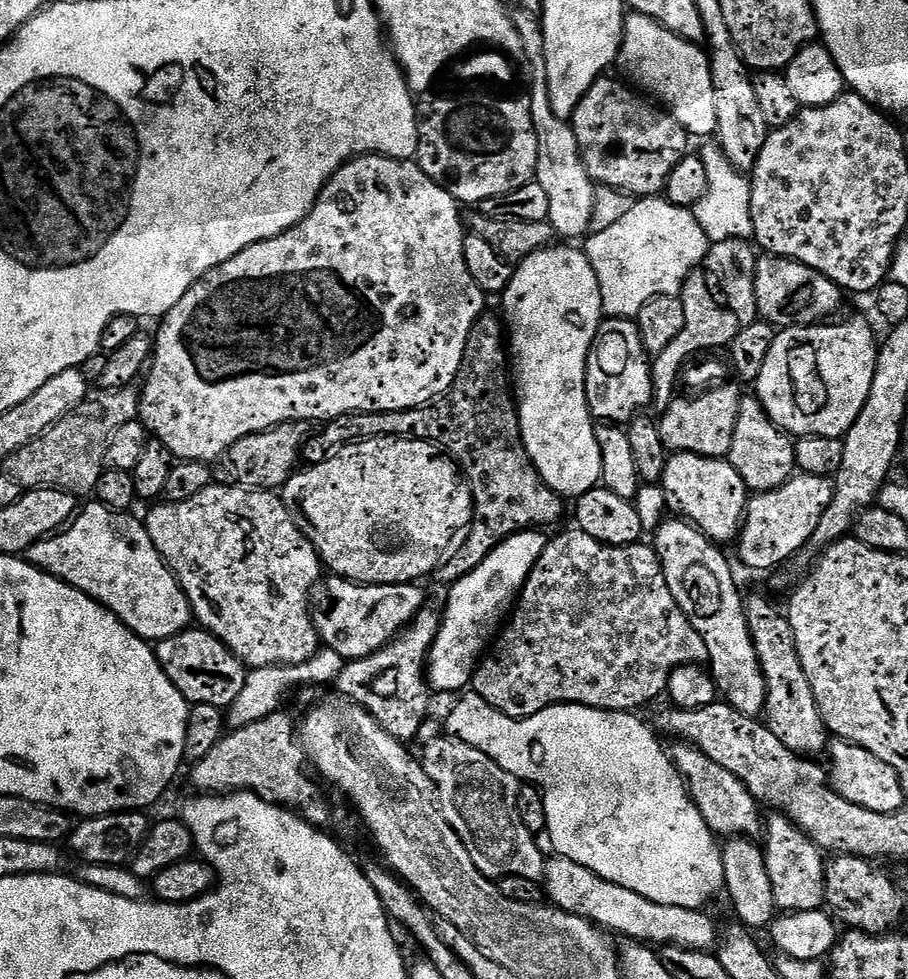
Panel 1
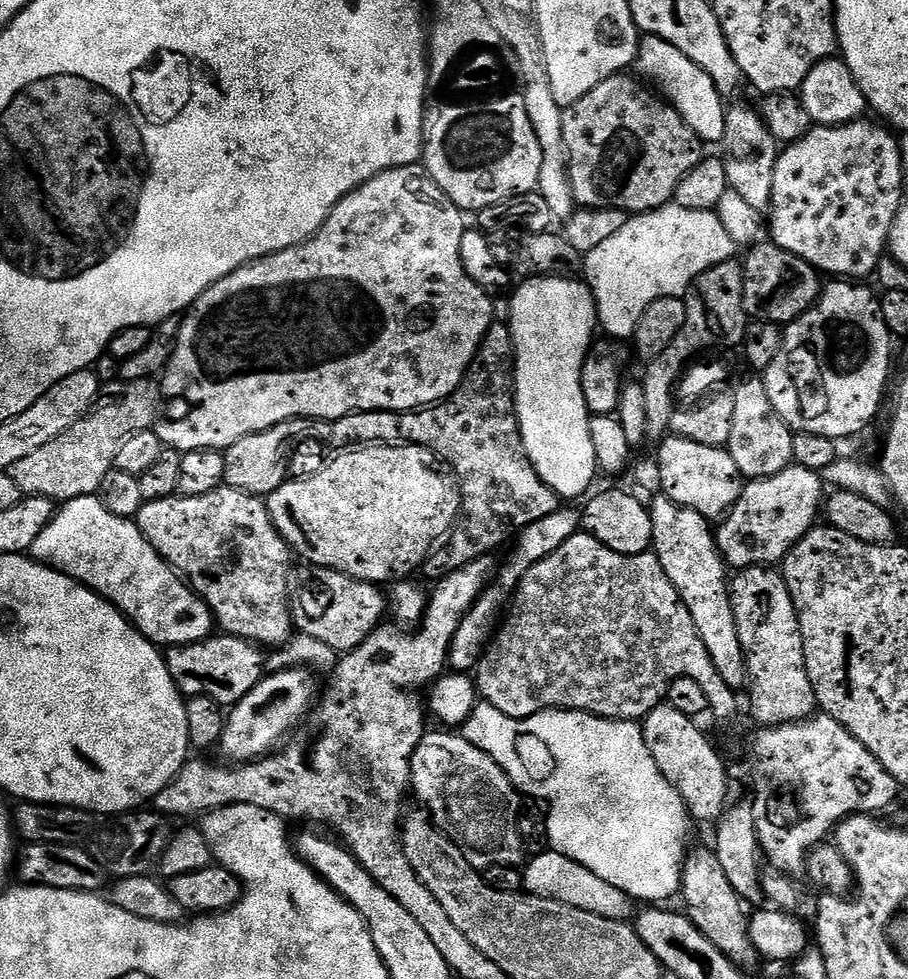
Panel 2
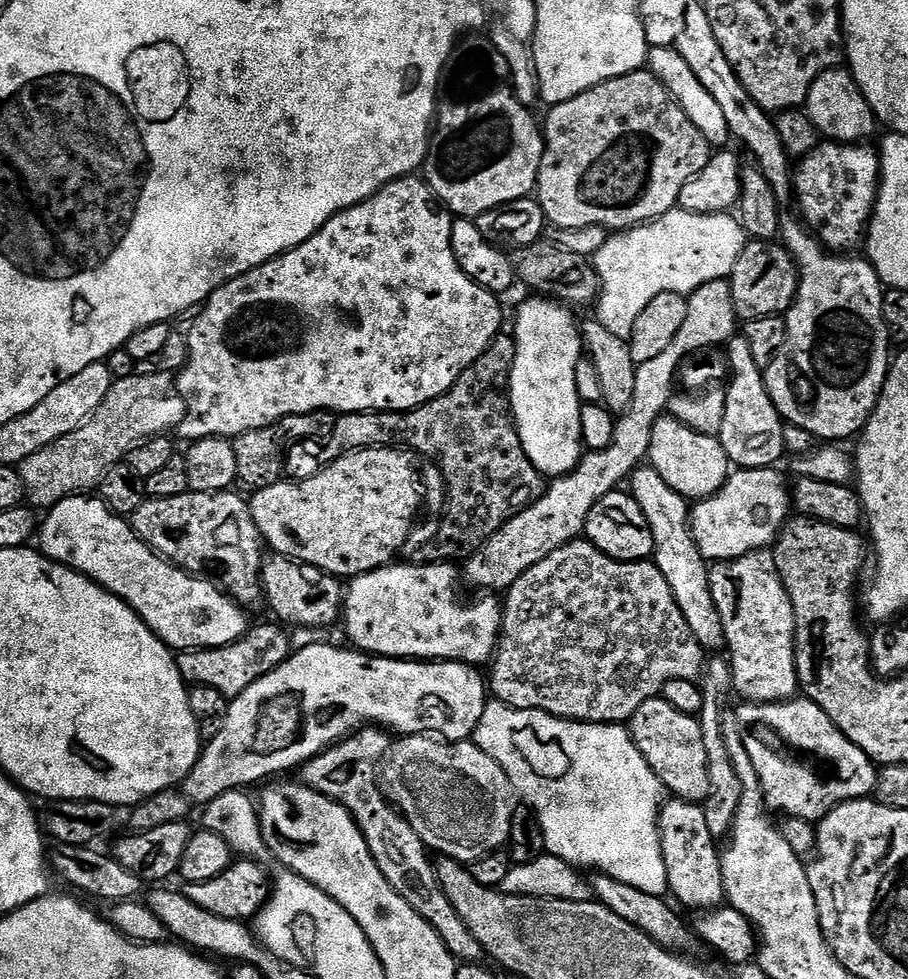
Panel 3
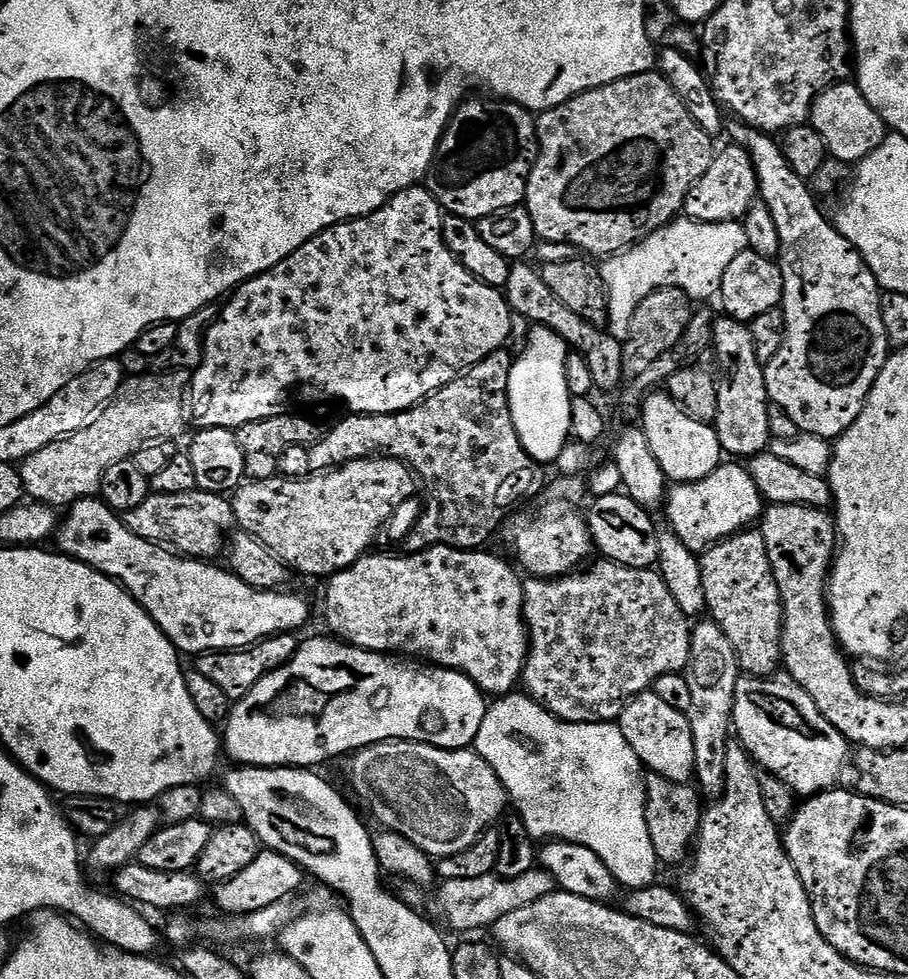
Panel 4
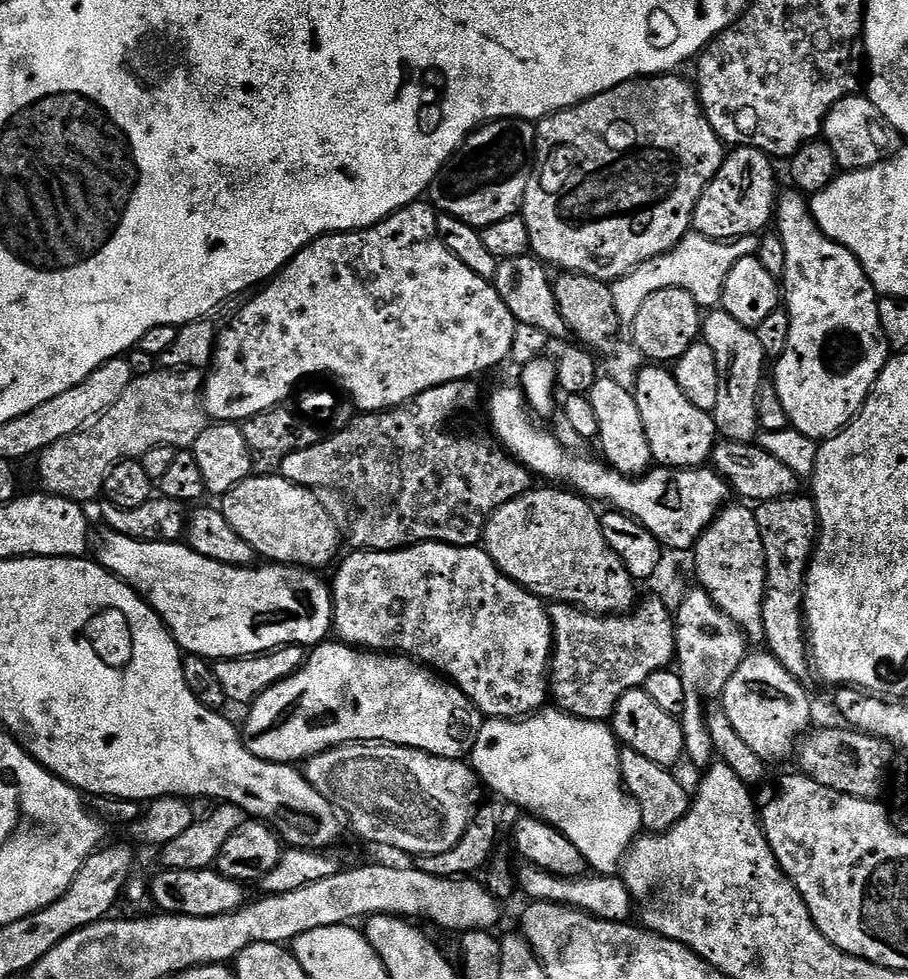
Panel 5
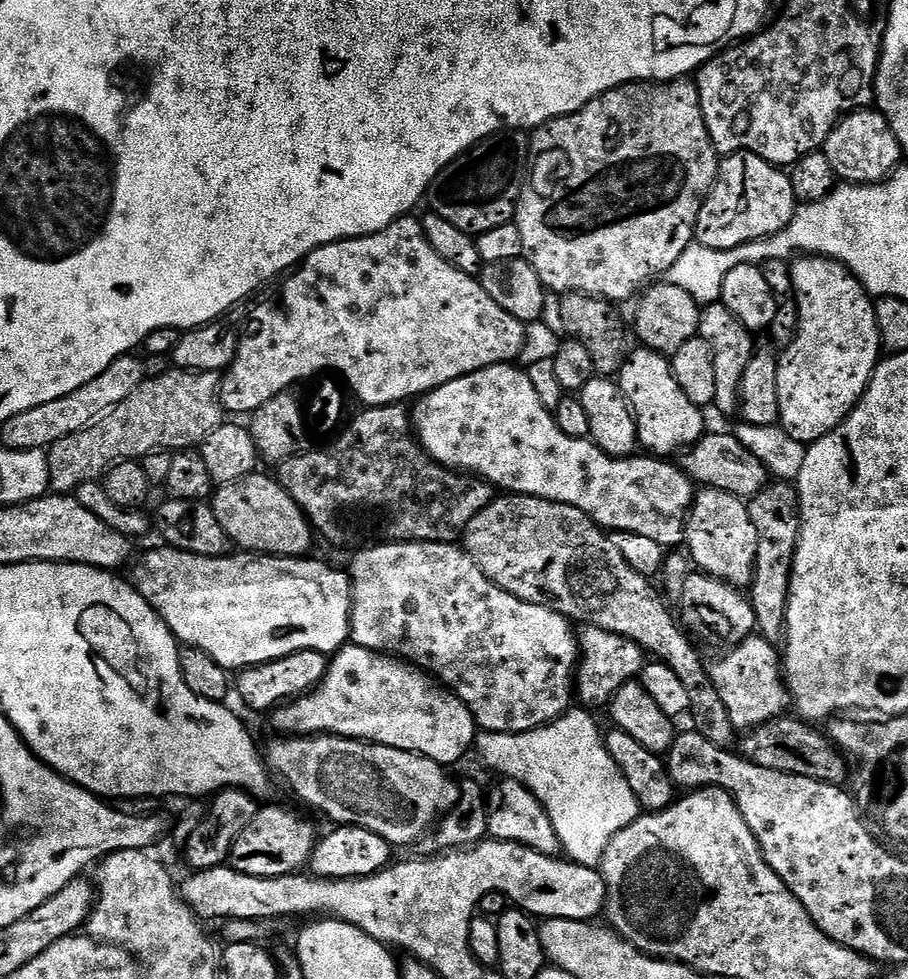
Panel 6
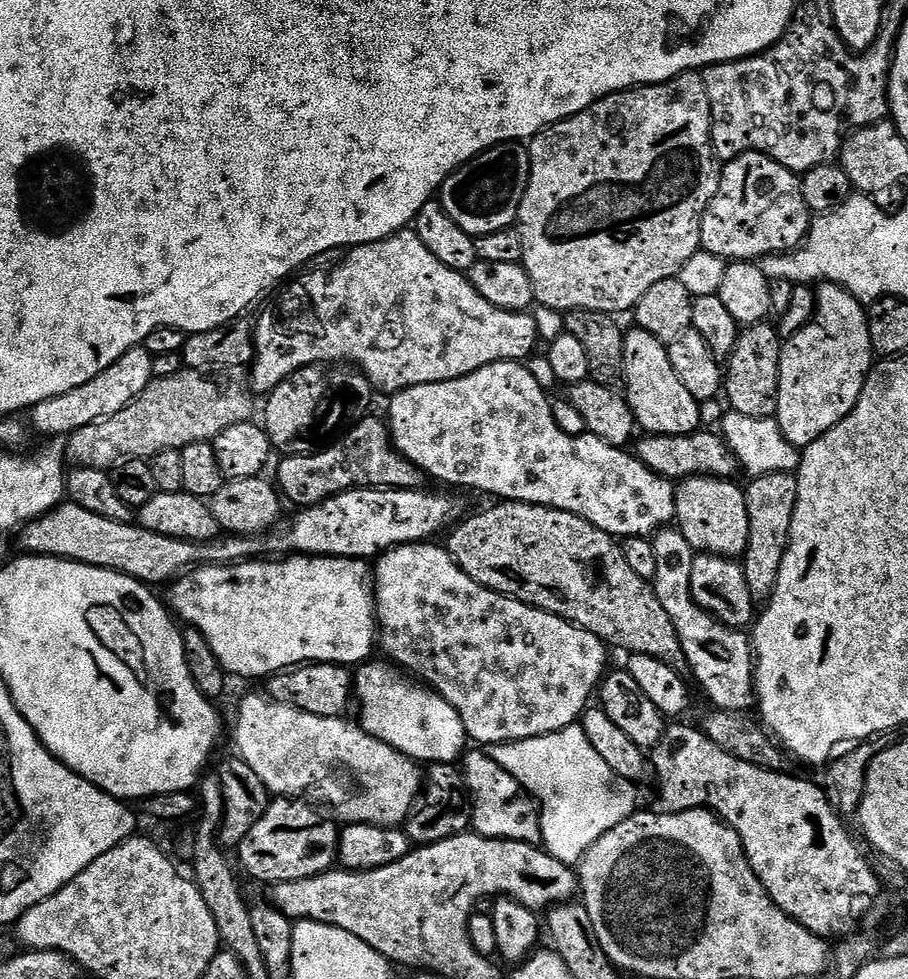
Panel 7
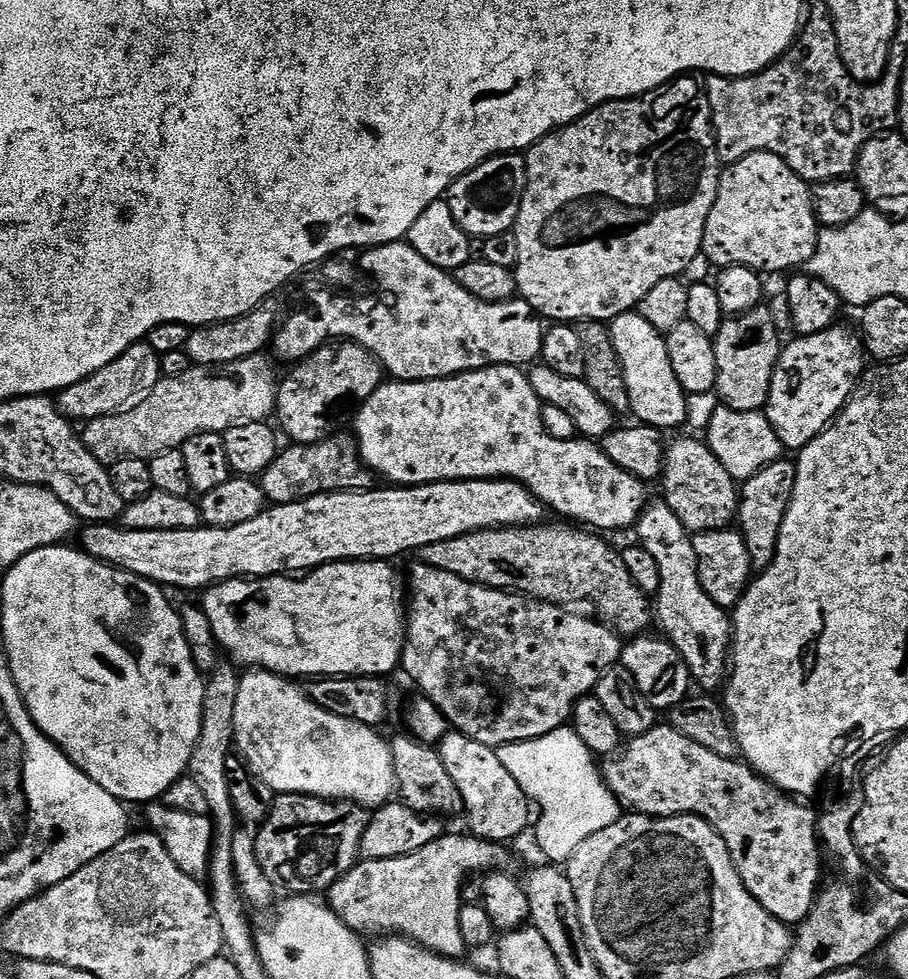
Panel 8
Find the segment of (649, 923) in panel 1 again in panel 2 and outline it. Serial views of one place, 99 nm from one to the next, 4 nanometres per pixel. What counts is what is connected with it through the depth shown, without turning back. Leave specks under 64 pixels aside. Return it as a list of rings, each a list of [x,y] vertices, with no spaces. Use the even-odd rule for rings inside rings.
[[[555,850],[540,852],[523,865],[523,891],[529,896],[546,898],[550,902],[562,902],[566,906],[574,906],[574,910],[586,910],[586,914],[598,914],[598,918],[631,921],[634,916],[634,901],[618,886],[610,886],[610,882],[598,878],[594,870],[586,870],[574,858],[566,858],[566,854]]]

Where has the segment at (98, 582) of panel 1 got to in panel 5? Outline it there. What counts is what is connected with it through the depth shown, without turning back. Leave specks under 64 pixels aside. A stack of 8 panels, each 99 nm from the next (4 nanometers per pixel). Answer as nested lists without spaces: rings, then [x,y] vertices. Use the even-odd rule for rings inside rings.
[[[104,530],[100,536],[98,562],[145,600],[160,615],[172,637],[185,653],[202,656],[209,662],[260,656],[287,644],[315,646],[325,643],[334,628],[332,619],[332,590],[319,580],[315,571],[287,564],[261,563],[239,568],[202,558],[184,542],[135,540],[133,536]]]

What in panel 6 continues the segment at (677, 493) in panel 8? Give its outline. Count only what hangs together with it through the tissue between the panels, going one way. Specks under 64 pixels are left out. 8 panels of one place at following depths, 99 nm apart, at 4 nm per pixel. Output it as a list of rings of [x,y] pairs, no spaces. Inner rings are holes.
[[[701,487],[695,493],[692,508],[684,529],[684,544],[692,555],[697,569],[708,576],[733,584],[741,590],[752,582],[752,569],[756,567],[758,538],[754,522],[750,522],[747,503],[726,490]]]

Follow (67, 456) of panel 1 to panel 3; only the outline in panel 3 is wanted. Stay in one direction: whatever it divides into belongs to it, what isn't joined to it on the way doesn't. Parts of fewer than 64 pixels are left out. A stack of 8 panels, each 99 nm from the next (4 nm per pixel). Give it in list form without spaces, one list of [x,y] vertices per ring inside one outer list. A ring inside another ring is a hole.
[[[149,370],[145,376],[137,374],[113,380],[110,394],[106,394],[92,419],[78,430],[42,446],[42,450],[30,454],[30,458],[18,465],[27,503],[33,509],[47,510],[66,498],[99,489],[106,470],[121,463],[136,444],[175,429],[185,414],[181,404],[171,372]]]

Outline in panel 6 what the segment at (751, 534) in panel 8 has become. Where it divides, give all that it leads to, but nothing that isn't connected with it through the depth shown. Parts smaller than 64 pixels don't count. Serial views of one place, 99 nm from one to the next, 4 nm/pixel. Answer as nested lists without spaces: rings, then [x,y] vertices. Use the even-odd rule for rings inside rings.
[[[770,482],[765,488],[747,501],[750,522],[754,522],[754,530],[758,538],[756,567],[752,569],[750,599],[759,635],[765,640],[779,641],[784,635],[784,606],[788,603],[788,586],[792,577],[792,559],[796,553],[796,539],[800,533],[800,495],[788,482]]]

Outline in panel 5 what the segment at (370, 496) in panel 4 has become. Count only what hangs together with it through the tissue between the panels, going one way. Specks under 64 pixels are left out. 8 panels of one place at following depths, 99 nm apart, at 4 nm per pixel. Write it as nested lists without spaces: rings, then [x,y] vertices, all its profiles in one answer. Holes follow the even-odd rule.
[[[253,474],[227,492],[218,507],[230,530],[250,542],[257,557],[273,564],[321,570],[337,559],[340,532],[319,498],[313,489],[298,486],[282,475]]]

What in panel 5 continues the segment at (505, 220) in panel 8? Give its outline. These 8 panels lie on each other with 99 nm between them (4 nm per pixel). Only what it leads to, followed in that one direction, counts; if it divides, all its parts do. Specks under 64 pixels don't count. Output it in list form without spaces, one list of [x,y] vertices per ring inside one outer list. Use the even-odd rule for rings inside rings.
[[[494,120],[481,124],[442,166],[426,196],[433,208],[475,228],[485,228],[521,211],[536,155],[536,124]]]

